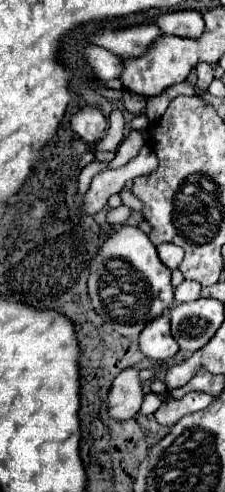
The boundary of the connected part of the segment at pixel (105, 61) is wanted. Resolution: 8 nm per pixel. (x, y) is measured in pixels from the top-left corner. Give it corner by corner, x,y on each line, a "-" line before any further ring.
87,43
83,47
83,57
85,57
85,63
95,71
95,75
101,79
101,81
109,81
109,79
117,79
123,71
123,65
121,65
121,59
117,55
113,55
111,51
103,49
103,47
97,47
97,45
91,45

